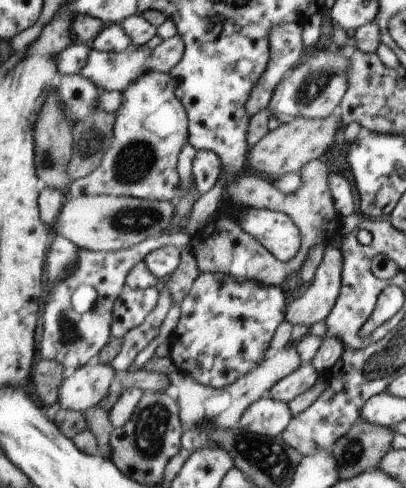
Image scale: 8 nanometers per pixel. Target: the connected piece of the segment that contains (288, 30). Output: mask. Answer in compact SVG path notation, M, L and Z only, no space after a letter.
M294 23L277 25L269 33L270 69L266 69L266 77L262 77L262 85L254 89L254 97L250 97L250 115L268 108L274 88L284 76L297 67L302 60L304 40L301 37L301 26Z

